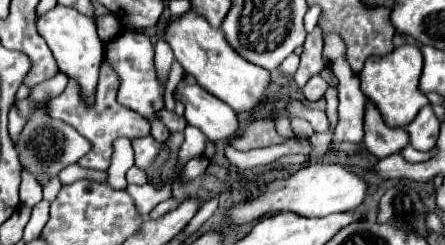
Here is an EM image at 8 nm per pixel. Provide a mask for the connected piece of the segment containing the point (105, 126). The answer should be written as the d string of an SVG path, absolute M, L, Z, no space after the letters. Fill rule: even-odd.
M102 61L100 65L100 79L98 79L98 87L96 87L96 99L92 105L86 105L80 97L80 87L78 83L72 79L68 81L68 87L64 89L62 95L50 99L48 103L44 105L38 105L34 103L32 99L20 99L16 101L16 107L20 111L20 115L24 119L30 119L34 111L44 111L48 117L52 119L60 119L68 125L72 125L82 137L86 137L90 143L92 143L92 149L80 159L80 167L86 167L86 169L100 169L100 171L106 171L108 165L110 165L110 155L112 155L112 141L118 139L118 137L128 137L128 139L136 139L136 137L146 137L150 135L150 123L138 115L136 111L130 111L126 107L122 107L118 101L116 101L116 93L118 93L118 87L120 87L120 79L116 75L116 71L106 63Z

